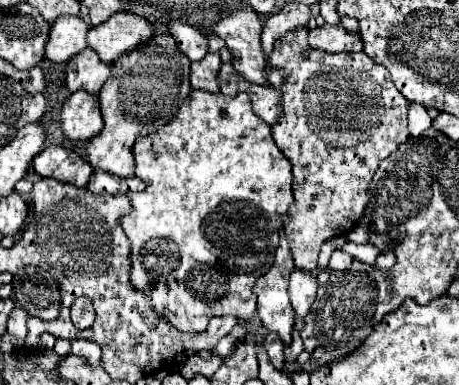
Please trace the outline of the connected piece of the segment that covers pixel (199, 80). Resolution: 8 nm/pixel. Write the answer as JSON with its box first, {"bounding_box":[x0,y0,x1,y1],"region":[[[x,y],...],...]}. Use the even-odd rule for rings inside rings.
{"bounding_box":[190,53,222,93],"region":[[[208,53],[204,59],[192,63],[192,73],[190,73],[192,89],[210,91],[210,93],[220,91],[218,81],[216,81],[220,65],[222,65],[222,61],[220,61],[218,53]]]}

